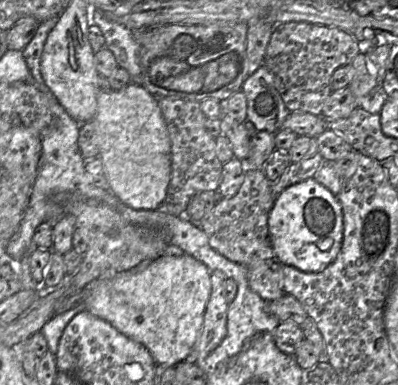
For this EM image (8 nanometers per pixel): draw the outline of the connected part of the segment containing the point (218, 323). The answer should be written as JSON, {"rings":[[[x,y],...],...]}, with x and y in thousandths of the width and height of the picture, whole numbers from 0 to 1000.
{"rings":[[[530,704],[530,764],[513,810],[510,844],[467,940],[490,940],[540,909],[570,868],[568,714]]]}

